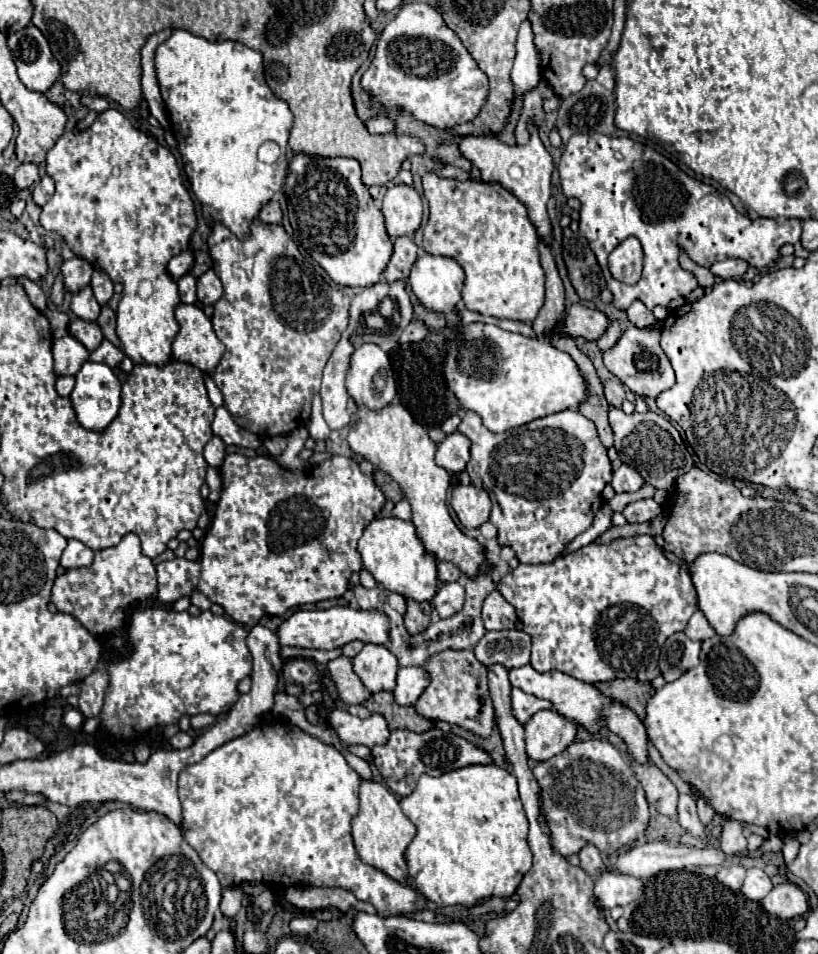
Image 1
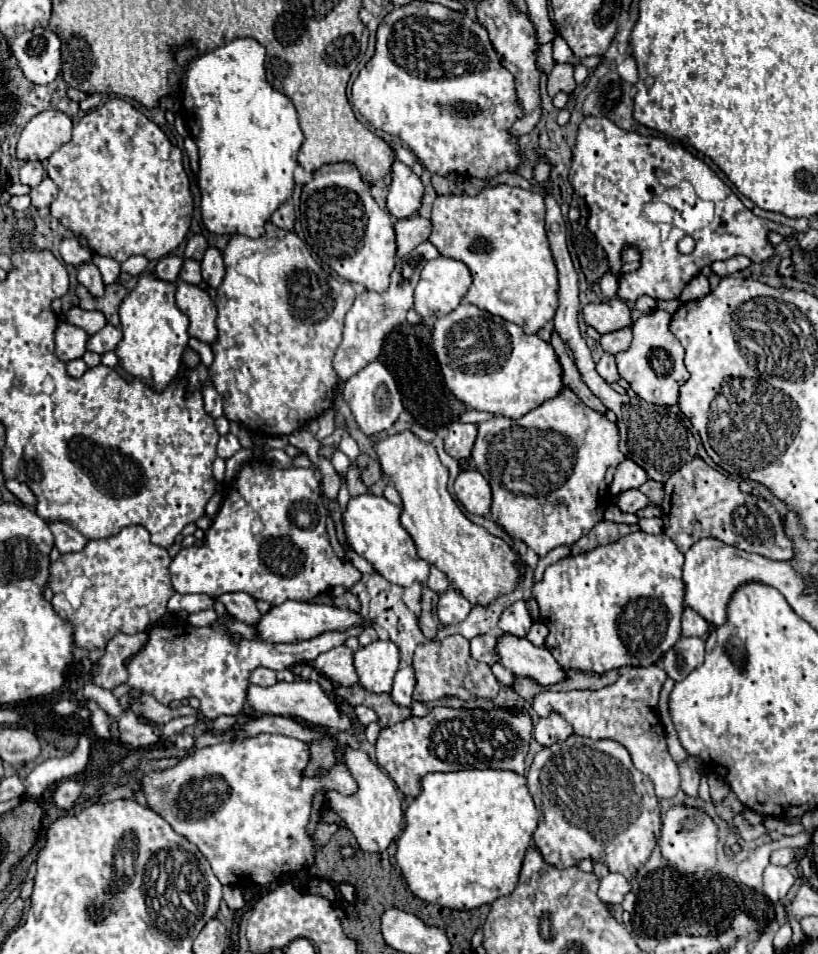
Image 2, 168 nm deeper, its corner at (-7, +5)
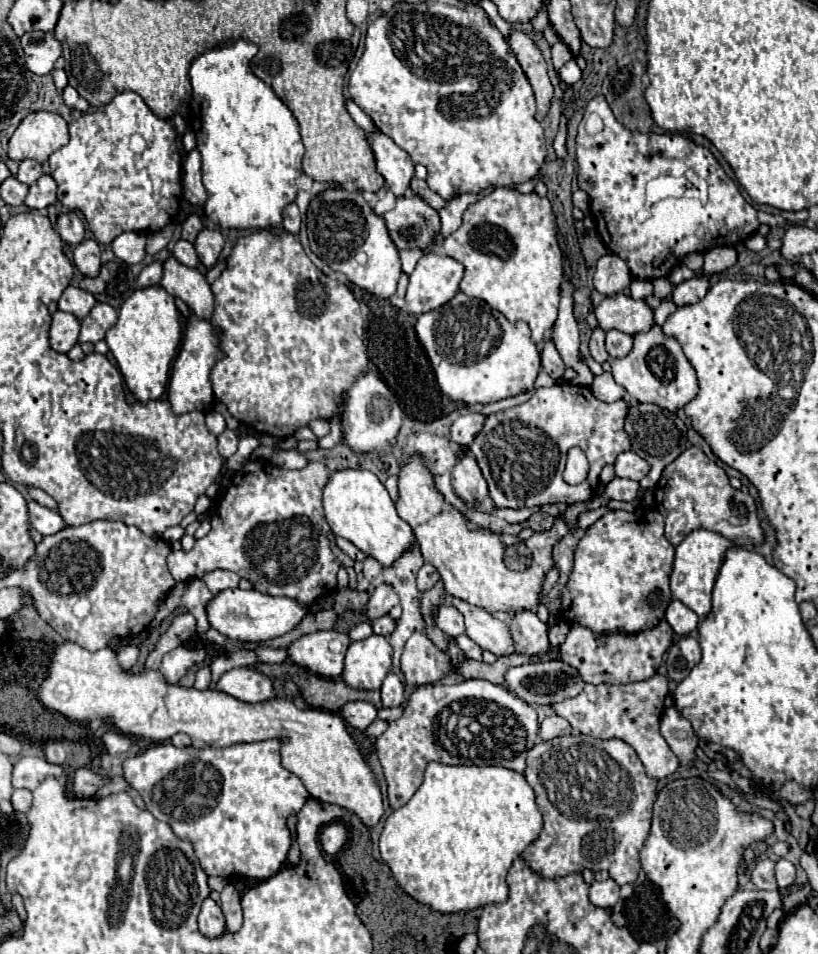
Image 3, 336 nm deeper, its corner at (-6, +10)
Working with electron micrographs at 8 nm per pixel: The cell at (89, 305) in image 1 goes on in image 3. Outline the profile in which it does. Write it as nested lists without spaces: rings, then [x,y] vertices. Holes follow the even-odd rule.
[[[84,240],[74,248],[74,264],[82,276],[98,276],[100,272],[100,248],[96,240]]]

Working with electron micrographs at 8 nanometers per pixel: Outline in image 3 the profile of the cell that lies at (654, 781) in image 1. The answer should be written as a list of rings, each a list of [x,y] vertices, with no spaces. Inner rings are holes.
[[[654,674],[640,682],[630,684],[586,684],[582,692],[574,698],[564,698],[562,702],[550,704],[552,710],[566,718],[574,730],[588,734],[592,738],[620,738],[630,744],[638,758],[642,760],[646,774],[650,778],[662,780],[678,770],[678,758],[668,748],[660,734],[660,716],[664,712],[664,698],[668,694],[668,678],[664,674]]]

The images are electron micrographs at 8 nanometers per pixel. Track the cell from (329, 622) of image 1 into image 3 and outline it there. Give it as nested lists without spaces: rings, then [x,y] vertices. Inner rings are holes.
[[[240,588],[216,594],[208,608],[210,626],[226,634],[228,638],[242,640],[242,642],[266,642],[266,640],[284,636],[286,632],[294,630],[304,620],[306,614],[308,614],[308,608],[292,598],[270,596],[258,590],[240,590]]]

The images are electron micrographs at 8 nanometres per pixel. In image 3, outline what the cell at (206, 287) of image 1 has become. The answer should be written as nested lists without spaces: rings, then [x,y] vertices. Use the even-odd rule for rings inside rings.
[[[204,228],[204,230],[198,234],[194,246],[196,246],[196,252],[198,252],[200,262],[204,264],[204,268],[210,270],[210,268],[216,266],[216,262],[220,260],[220,252],[222,252],[222,248],[224,248],[224,238],[222,238],[222,234],[220,234],[218,230],[208,230],[208,228]]]

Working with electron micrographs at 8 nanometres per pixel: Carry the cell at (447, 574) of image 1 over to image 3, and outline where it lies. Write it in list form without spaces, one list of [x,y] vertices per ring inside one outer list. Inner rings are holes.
[[[426,562],[426,564],[420,568],[420,572],[418,572],[418,590],[420,590],[420,592],[424,592],[424,590],[432,588],[438,580],[440,580],[438,570],[436,570],[432,564],[428,564],[428,562]]]

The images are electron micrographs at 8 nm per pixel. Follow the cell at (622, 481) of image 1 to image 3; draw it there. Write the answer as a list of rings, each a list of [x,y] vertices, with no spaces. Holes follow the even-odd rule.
[[[628,450],[628,452],[622,452],[618,458],[616,458],[616,476],[618,478],[628,478],[628,480],[642,480],[646,476],[646,472],[650,470],[650,466],[646,464],[646,460],[642,460],[636,452]]]

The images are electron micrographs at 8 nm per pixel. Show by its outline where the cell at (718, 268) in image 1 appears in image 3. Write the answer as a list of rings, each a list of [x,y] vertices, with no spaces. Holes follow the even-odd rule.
[[[722,246],[722,248],[714,248],[710,252],[704,254],[704,278],[708,280],[714,274],[724,272],[726,268],[732,268],[738,260],[738,252],[732,246]]]

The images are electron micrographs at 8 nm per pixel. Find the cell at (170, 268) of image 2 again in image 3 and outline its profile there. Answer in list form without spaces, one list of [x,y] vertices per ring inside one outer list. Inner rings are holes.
[[[150,262],[138,276],[138,286],[154,286],[162,280],[162,262]]]

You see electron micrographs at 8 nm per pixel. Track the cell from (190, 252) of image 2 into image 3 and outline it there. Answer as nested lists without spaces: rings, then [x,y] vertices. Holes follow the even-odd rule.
[[[190,214],[190,216],[186,218],[186,222],[182,224],[182,240],[194,242],[196,236],[198,236],[198,232],[200,232],[202,228],[204,228],[204,226],[202,226],[200,218],[198,218],[196,214]]]

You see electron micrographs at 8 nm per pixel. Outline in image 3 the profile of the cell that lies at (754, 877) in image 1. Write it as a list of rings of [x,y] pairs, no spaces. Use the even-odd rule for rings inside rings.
[[[780,858],[780,860],[776,862],[776,882],[778,882],[778,888],[782,890],[782,888],[790,886],[790,884],[794,882],[794,876],[796,876],[794,866],[792,866],[788,860]]]

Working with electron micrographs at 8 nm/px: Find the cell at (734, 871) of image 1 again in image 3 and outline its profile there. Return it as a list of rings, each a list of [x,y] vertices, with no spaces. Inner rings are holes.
[[[764,858],[756,862],[756,866],[750,872],[750,880],[760,890],[776,890],[774,884],[774,862],[770,858]]]

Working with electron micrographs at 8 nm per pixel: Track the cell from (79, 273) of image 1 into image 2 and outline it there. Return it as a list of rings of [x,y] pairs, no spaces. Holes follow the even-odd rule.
[[[67,237],[61,241],[59,253],[67,265],[81,265],[91,259],[91,249],[85,247],[77,237]]]

